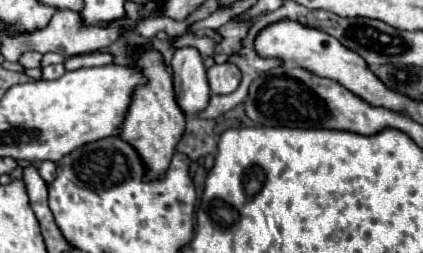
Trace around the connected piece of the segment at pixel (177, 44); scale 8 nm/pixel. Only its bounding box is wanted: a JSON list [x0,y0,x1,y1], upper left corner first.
[173,36,215,56]

